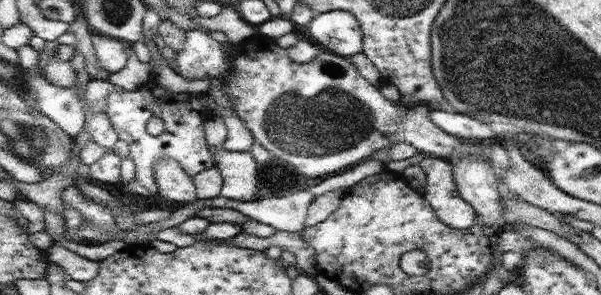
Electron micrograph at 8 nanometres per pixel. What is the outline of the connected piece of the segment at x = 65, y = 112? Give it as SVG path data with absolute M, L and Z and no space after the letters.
M74 54L70 62L78 74L78 82L74 88L62 88L52 84L46 78L46 74L44 76L38 74L38 66L28 72L28 86L36 98L36 106L76 140L86 130L86 122L88 122L88 114L80 102L78 92L82 86L88 86L94 78L88 72L86 56L78 58Z

